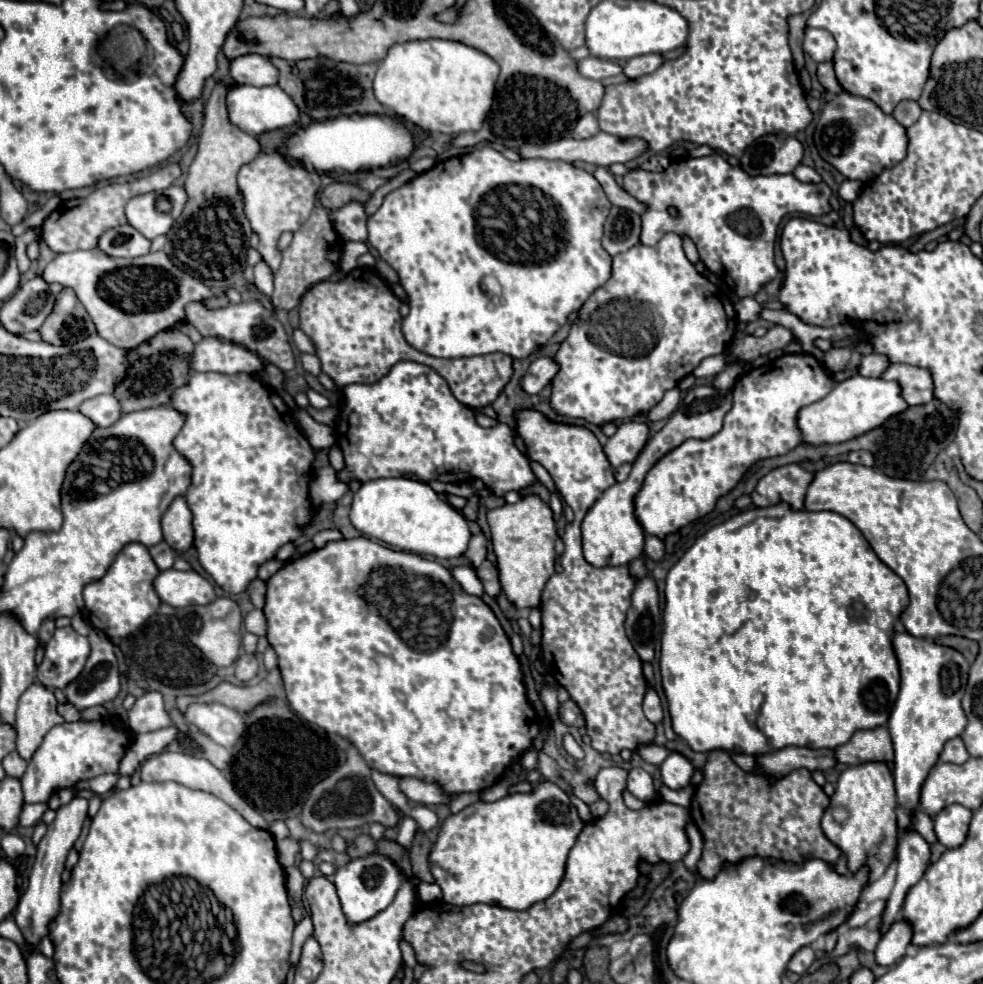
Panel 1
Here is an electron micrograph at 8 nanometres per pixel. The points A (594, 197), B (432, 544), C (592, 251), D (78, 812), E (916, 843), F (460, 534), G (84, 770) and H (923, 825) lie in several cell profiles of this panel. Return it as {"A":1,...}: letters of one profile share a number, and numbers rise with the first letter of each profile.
{"A":1,"B":2,"C":1,"D":3,"E":4,"F":2,"G":5,"H":6}

